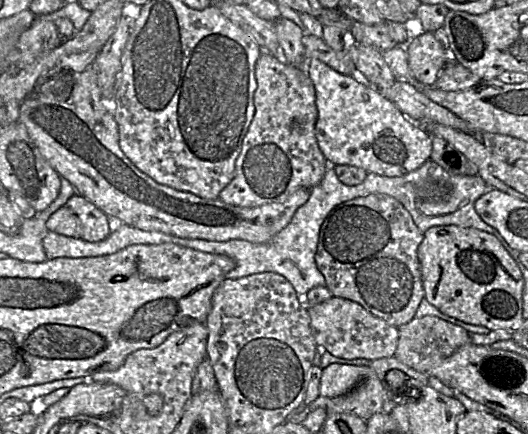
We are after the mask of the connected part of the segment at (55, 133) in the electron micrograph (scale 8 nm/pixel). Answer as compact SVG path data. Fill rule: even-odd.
M88 68L84 72L80 73L75 78L75 83L72 89L70 96L65 99L59 99L56 96L46 96L46 95L30 95L25 98L21 105L19 111L19 119L18 123L22 124L32 141L38 147L42 156L47 160L47 162L56 170L56 172L60 175L61 178L68 180L75 188L77 194L85 197L87 200L92 202L96 207L98 207L101 211L103 211L108 217L110 217L114 224L127 224L145 231L156 231L164 234L177 236L181 238L189 238L189 239L206 239L211 241L227 241L232 239L241 239L249 242L262 244L269 242L272 238L274 238L284 227L286 227L291 219L293 218L297 209L302 206L309 198L310 190L305 188L300 188L296 190L294 193L289 195L281 202L264 204L257 207L238 207L230 204L226 204L221 200L217 199L206 199L201 198L191 192L181 191L174 189L170 186L160 184L152 179L150 176L139 170L123 153L119 144L119 133L118 127L115 122L113 114L113 102L107 102L100 91L100 88L97 83L97 75L93 68Z

